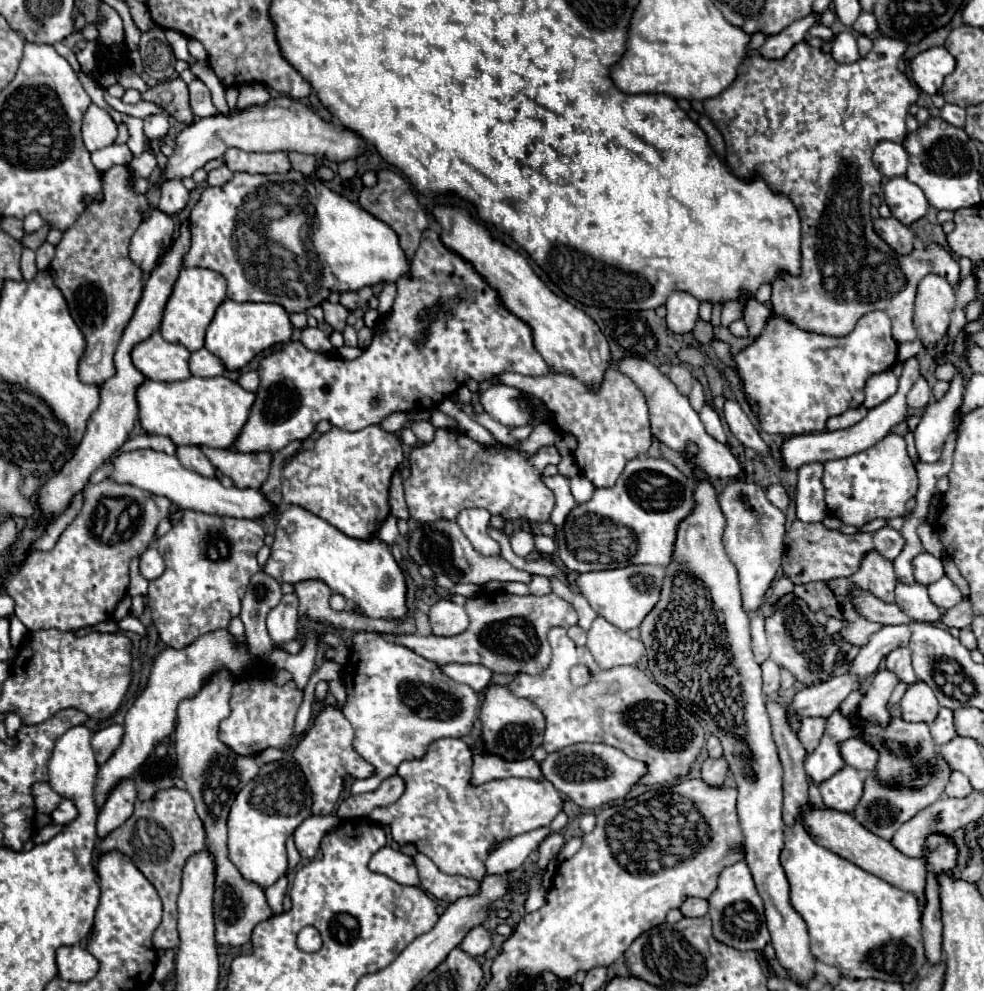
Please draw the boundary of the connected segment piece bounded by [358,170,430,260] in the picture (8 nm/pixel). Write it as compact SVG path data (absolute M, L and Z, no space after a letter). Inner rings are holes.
M382 170L378 174L378 184L374 188L364 188L360 192L358 200L364 210L368 210L372 216L380 218L382 222L390 224L390 228L396 230L396 234L400 238L400 246L404 248L408 260L412 260L412 256L418 248L420 236L422 236L424 228L430 224L430 220L428 220L428 214L424 212L424 208L420 206L420 202L416 200L414 192L410 190L410 186L404 182L404 178L400 180L400 174L396 174L392 170Z

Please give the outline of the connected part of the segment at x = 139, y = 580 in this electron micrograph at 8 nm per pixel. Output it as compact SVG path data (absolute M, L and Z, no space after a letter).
M134 558L130 562L130 588L128 588L128 594L146 594L148 590L148 582L138 574L138 558Z

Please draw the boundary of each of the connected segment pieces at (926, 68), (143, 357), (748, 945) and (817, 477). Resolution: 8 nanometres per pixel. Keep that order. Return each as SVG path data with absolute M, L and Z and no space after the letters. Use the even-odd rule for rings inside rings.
M930 48L918 54L910 62L910 68L918 88L926 94L936 94L942 88L944 78L954 72L956 60L946 48Z
M156 330L150 338L138 342L132 352L134 366L148 378L158 382L174 382L190 378L190 352L182 344L166 342Z
M744 860L722 870L718 878L718 886L708 898L708 912L712 916L714 938L734 950L762 952L764 946L770 942L766 918L764 918L764 904L762 904L760 894L756 892L752 874Z
M804 464L798 470L796 508L802 522L822 522L828 516L822 484L822 464Z

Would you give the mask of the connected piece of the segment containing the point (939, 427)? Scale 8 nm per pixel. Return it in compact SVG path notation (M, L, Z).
M960 374L950 382L948 394L926 408L920 418L918 428L914 430L916 450L920 462L938 462L946 436L954 430L954 412L958 412L958 404L962 404L962 388L964 380Z

